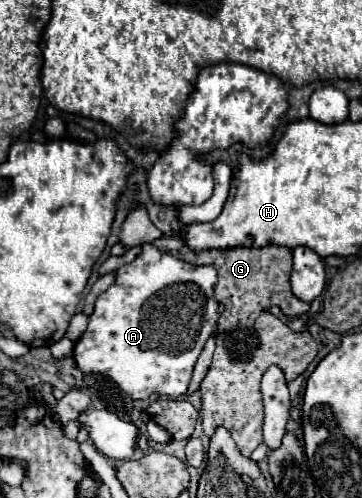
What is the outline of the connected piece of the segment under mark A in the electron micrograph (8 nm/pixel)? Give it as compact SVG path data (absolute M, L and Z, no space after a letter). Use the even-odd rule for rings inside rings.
M145 243L143 253L133 263L121 267L113 285L95 301L95 311L89 317L87 331L73 347L77 367L83 375L101 373L111 377L133 401L143 401L151 395L169 399L185 395L195 361L203 351L205 341L213 335L219 319L215 281L217 273L211 269L211 265L191 265L165 251L159 251L151 243Z

